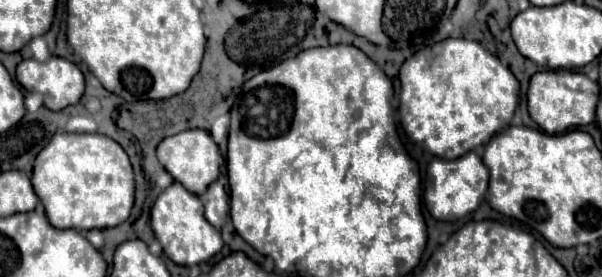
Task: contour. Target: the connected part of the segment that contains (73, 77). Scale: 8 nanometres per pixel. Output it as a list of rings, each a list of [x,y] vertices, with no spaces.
[[[52,56],[46,62],[22,60],[16,68],[16,80],[28,92],[40,92],[44,106],[50,110],[76,104],[84,94],[84,74],[76,64],[60,56]]]

